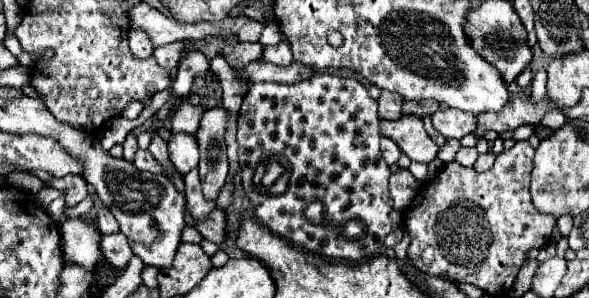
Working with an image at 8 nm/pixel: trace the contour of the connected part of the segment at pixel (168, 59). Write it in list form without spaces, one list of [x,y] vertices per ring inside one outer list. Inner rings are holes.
[[[174,41],[174,43],[166,43],[162,47],[156,47],[154,49],[154,55],[156,55],[158,63],[174,77],[182,53],[186,49],[190,49],[190,47],[192,47],[192,41]]]

